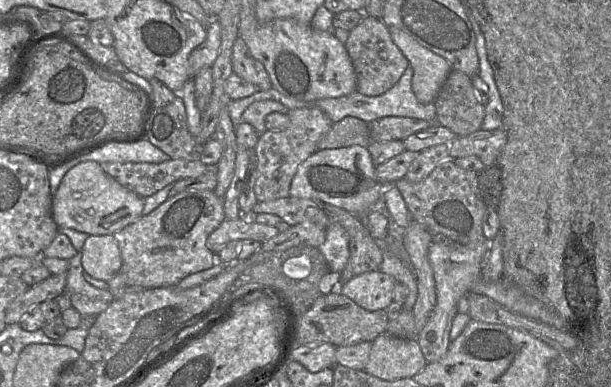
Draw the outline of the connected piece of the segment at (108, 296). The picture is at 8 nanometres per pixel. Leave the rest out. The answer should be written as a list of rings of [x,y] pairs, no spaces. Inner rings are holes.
[[[81,251],[69,260],[69,264],[64,294],[81,316],[98,316],[113,302],[114,295],[110,290],[95,288],[84,279]]]

